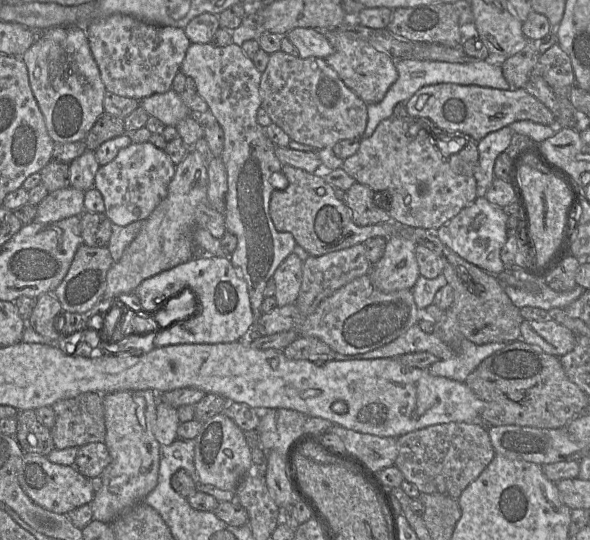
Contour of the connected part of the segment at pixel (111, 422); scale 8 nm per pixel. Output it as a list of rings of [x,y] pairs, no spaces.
[[[139,390],[103,395],[104,443],[110,454],[110,463],[100,475],[102,487],[90,503],[94,520],[111,524],[119,515],[143,501],[157,486],[161,448],[154,436],[157,394],[153,390]]]

